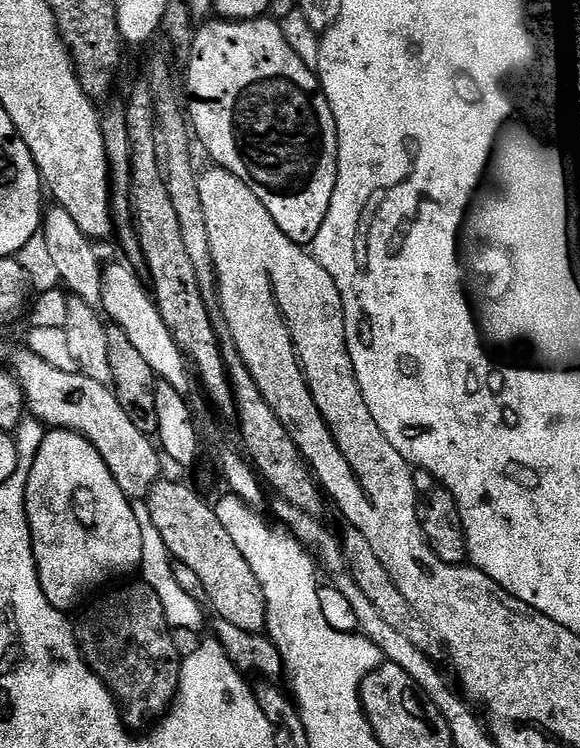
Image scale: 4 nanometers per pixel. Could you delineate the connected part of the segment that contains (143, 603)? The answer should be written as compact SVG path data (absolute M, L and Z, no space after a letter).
M144 582L144 584L124 584L121 583L121 588L113 587L113 592L105 591L104 597L101 600L93 599L88 609L81 614L80 617L75 617L74 631L76 634L76 642L80 646L80 653L84 655L84 661L90 666L90 670L96 675L101 682L103 682L108 689L111 690L112 696L115 698L120 709L120 715L124 721L124 727L129 730L148 730L153 727L167 713L168 709L172 707L179 691L180 691L180 666L182 659L178 651L174 650L174 644L171 641L172 628L168 623L162 602L158 598L158 594L154 594L151 583Z

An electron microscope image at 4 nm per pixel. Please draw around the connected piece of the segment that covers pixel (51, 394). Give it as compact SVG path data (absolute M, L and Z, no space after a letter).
M27 350L13 354L10 371L24 392L27 411L35 419L49 429L65 428L67 432L77 432L79 436L86 437L94 446L94 450L98 450L98 454L110 470L110 474L114 474L114 482L118 482L122 494L126 494L128 499L133 502L143 501L147 497L148 491L162 476L162 472L160 472L161 453L158 451L153 437L142 434L142 430L138 430L138 426L134 426L134 422L130 422L126 410L122 410L122 402L118 402L115 392L109 385L94 382L94 378L86 378L78 371L58 370L58 366L50 366L50 362L38 358L38 354Z

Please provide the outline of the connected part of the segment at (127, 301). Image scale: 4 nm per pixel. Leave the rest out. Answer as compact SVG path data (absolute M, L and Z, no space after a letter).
M119 263L107 265L104 268L99 303L103 315L115 327L126 330L126 338L130 338L130 343L141 352L142 359L150 366L150 370L154 370L157 381L168 383L180 393L190 393L191 388L194 388L190 365L180 353L180 348L174 342L170 330L166 330L166 326L162 322L162 314L158 314L155 299L150 295L149 289L145 285L144 288L140 285L140 280L136 277L139 275L127 263Z

